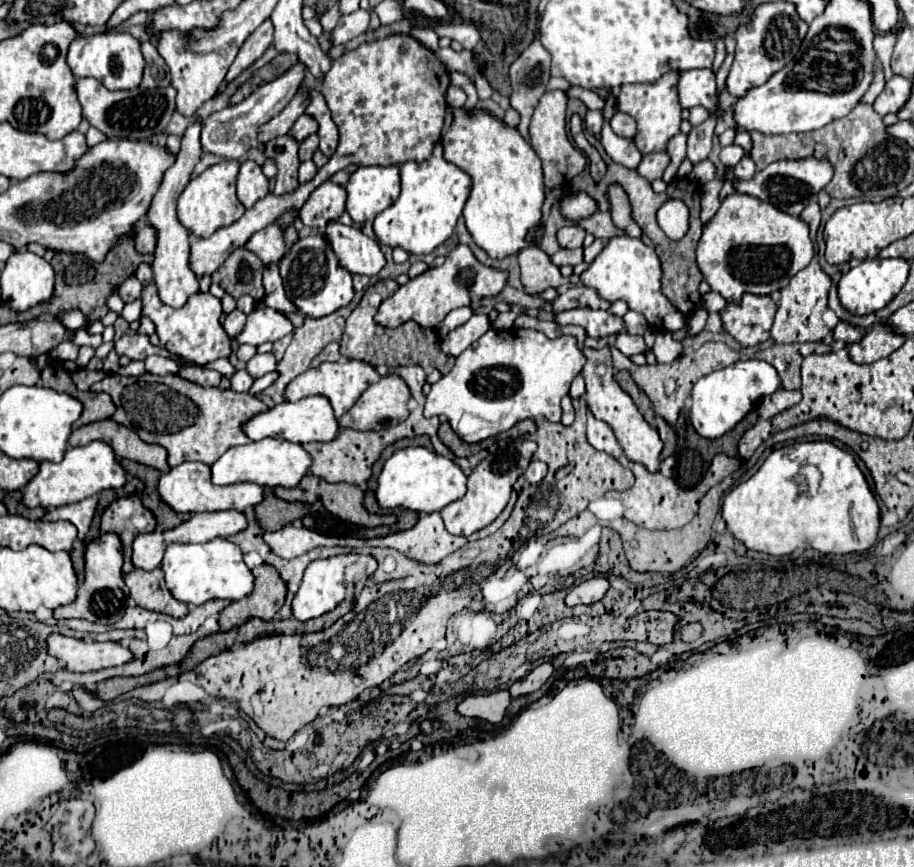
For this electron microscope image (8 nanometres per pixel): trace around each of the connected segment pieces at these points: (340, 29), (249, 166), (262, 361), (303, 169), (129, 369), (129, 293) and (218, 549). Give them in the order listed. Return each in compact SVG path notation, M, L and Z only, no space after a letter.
M357 10L353 14L341 16L335 32L333 32L333 42L335 44L345 44L369 30L369 10Z
M247 160L241 164L237 176L237 198L245 208L251 208L269 192L269 180L263 176L261 166Z
M267 352L267 354L255 354L255 356L247 362L247 372L249 372L253 378L261 378L263 374L273 372L275 368L277 368L277 362L275 362L273 352Z
M307 160L299 166L299 184L305 184L309 180L313 180L313 176L317 174L317 166L313 164L313 160Z
M131 361L117 372L120 376L141 376L146 373L144 361Z
M131 276L131 278L127 278L121 286L119 286L119 296L121 296L121 300L123 302L133 302L133 300L137 300L139 296L141 296L141 290L143 290L143 286L141 286L141 282L135 278L135 276Z
M225 538L203 544L169 544L161 562L169 592L185 604L205 604L207 600L241 600L253 590L253 574L241 558L239 546Z

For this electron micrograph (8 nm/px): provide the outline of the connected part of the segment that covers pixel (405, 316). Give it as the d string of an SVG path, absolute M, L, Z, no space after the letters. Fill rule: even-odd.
M455 246L443 266L429 268L421 276L399 286L399 290L379 306L375 322L385 328L397 328L399 324L415 320L423 328L435 328L451 310L497 296L507 286L507 278L507 272L479 264L469 246Z

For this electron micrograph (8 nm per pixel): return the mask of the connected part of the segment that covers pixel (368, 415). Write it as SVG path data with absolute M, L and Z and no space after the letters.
M389 374L389 376L383 376L379 382L371 384L363 394L361 398L355 402L355 406L351 410L347 410L341 418L339 418L339 426L341 428L351 428L351 430L359 430L359 432L381 432L381 430L387 430L387 428L393 428L395 424L403 422L407 416L409 416L409 410L407 410L407 400L409 400L409 388L407 384L395 376L395 374Z

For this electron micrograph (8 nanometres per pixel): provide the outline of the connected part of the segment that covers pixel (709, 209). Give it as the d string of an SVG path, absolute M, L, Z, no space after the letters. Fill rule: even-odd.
M715 178L711 182L707 182L703 186L703 196L701 196L701 222L703 222L703 228L711 222L711 218L715 216L715 212L719 210L719 190L723 186L723 180L721 178Z

